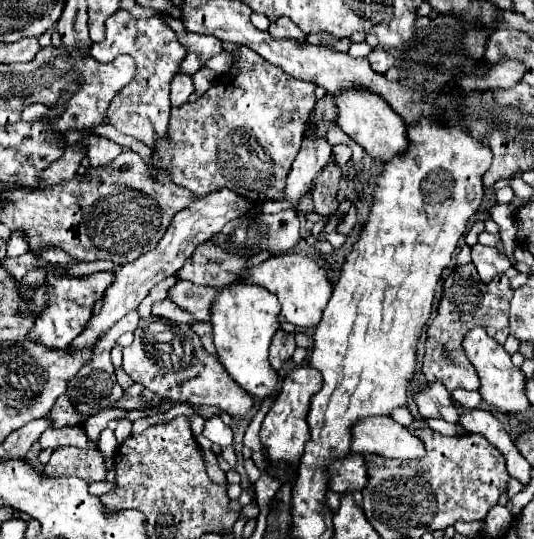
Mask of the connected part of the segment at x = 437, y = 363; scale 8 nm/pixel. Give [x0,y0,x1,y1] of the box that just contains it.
[423,262,513,392]

